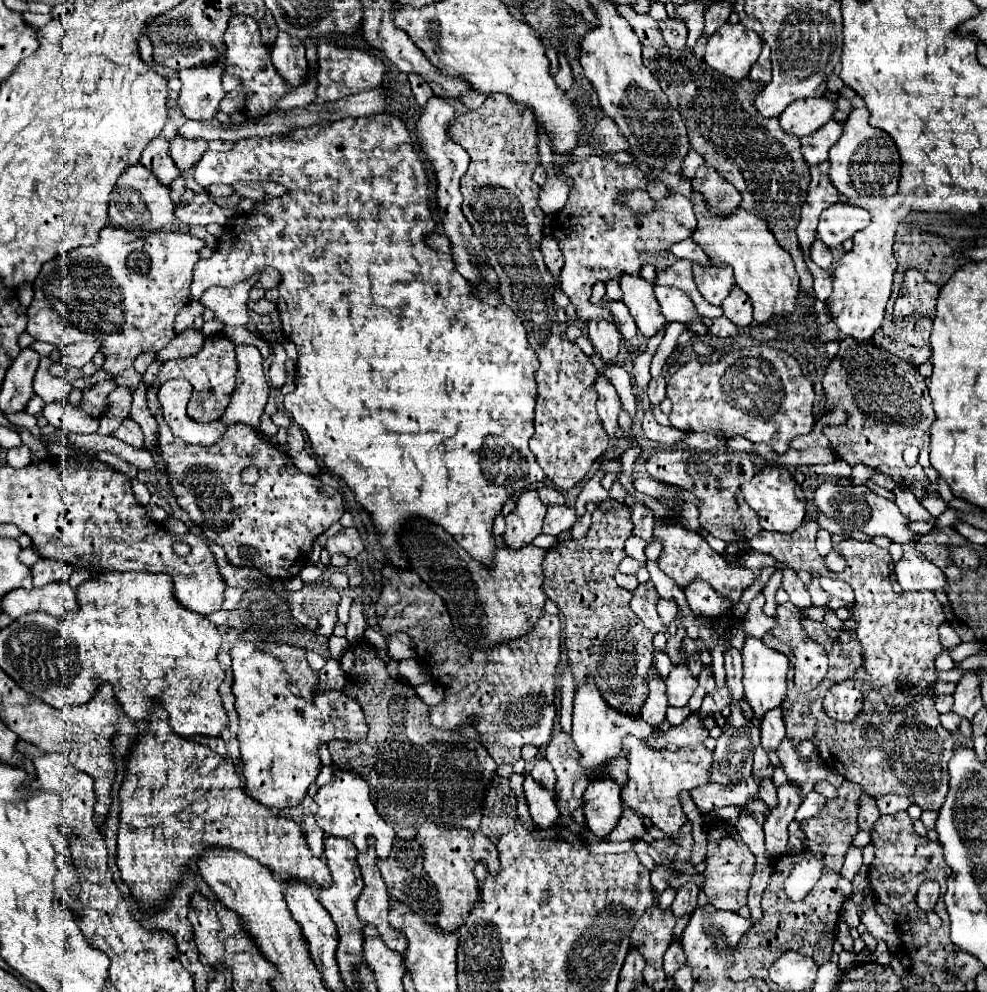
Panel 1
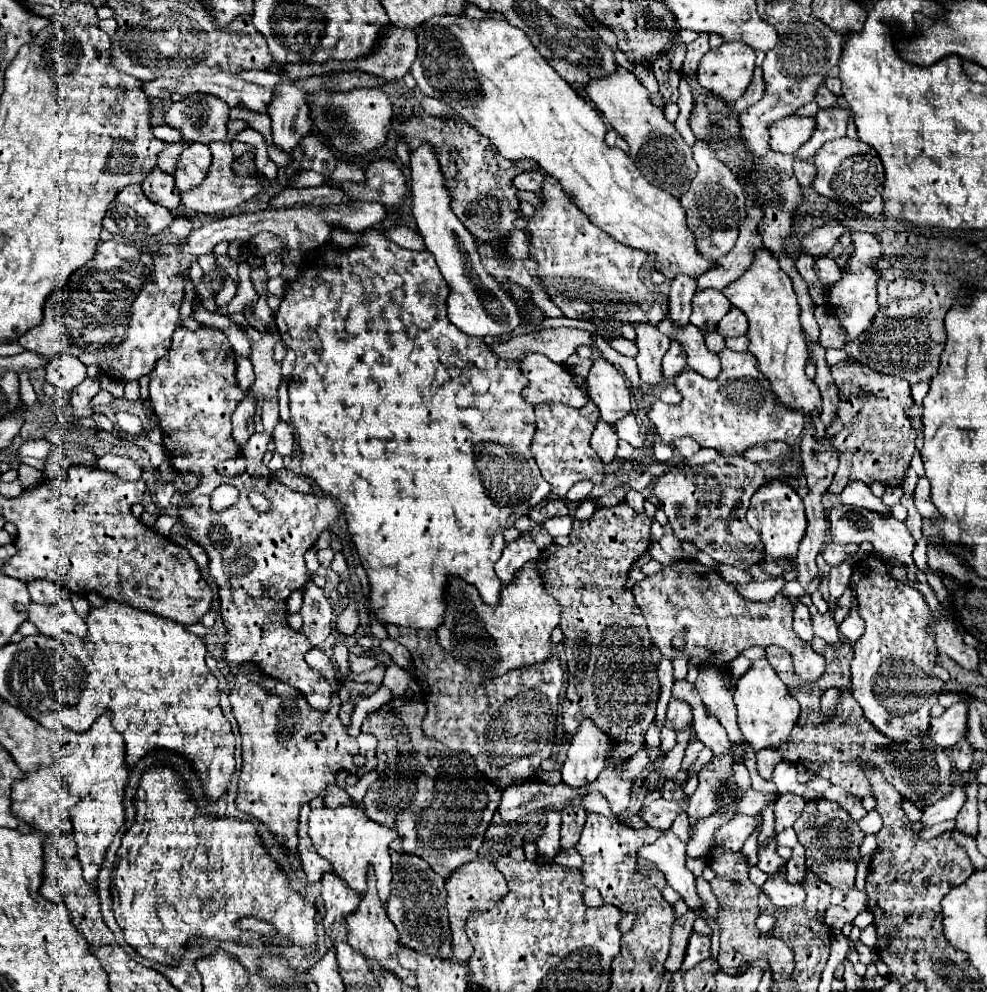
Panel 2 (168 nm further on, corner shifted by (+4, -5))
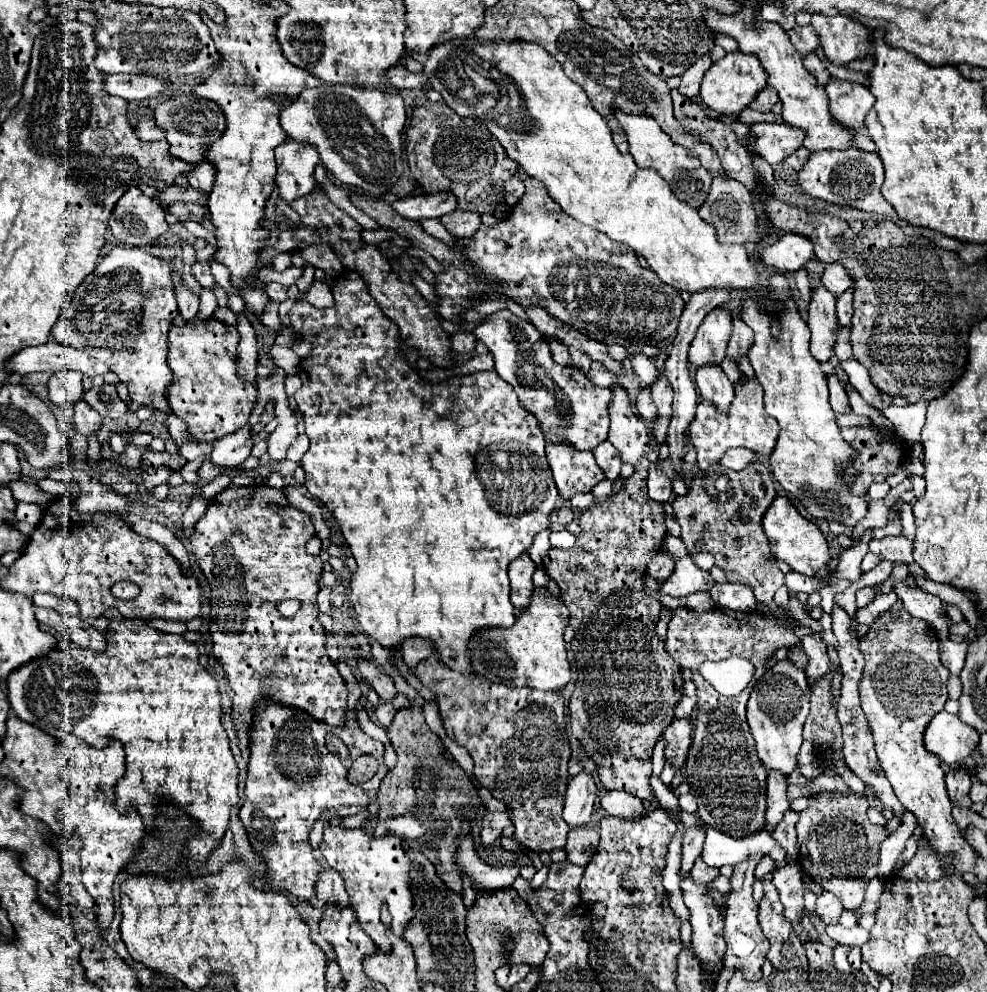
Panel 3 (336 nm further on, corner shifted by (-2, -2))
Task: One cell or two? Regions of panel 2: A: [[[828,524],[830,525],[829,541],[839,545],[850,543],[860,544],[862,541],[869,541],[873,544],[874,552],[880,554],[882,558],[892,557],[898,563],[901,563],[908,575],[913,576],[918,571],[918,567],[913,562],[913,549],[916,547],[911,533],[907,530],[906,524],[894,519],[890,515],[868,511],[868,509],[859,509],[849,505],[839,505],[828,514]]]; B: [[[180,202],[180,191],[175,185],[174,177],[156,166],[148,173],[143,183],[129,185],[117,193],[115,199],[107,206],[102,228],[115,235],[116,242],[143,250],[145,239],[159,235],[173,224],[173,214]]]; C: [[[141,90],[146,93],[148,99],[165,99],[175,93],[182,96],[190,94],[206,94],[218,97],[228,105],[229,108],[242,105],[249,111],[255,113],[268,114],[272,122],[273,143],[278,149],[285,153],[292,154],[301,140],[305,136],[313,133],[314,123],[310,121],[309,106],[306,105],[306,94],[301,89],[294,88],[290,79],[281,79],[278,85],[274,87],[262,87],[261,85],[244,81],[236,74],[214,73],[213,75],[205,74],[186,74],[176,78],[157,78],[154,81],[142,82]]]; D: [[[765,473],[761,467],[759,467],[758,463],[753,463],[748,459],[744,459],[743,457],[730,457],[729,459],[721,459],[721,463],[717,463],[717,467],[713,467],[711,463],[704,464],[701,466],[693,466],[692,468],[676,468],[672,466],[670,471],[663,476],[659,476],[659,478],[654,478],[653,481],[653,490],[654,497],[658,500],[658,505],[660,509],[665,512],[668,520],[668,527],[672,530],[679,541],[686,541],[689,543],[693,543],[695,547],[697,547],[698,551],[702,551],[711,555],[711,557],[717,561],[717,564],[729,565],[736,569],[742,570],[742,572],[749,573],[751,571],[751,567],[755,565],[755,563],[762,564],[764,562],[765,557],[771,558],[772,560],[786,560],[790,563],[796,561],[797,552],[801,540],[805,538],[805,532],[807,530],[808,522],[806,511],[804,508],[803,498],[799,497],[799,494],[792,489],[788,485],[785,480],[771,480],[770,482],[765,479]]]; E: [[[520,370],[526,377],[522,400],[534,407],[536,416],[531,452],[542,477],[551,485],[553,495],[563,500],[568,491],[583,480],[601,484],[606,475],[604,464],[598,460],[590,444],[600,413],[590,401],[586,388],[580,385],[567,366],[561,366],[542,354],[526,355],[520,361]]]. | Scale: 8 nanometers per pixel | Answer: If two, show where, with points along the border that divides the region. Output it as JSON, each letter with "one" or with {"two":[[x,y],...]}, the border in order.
{"A":"one","B":{"two":[[140,184],[140,189],[150,200],[162,204],[172,214]]},"C":{"two":[[275,87],[275,95],[267,108],[268,113]]},"D":{"two":[[768,482],[752,495],[745,513],[748,525],[760,538],[766,556]]},"E":{"two":[[589,400],[581,408],[569,407],[564,403],[547,403],[534,408]]}}

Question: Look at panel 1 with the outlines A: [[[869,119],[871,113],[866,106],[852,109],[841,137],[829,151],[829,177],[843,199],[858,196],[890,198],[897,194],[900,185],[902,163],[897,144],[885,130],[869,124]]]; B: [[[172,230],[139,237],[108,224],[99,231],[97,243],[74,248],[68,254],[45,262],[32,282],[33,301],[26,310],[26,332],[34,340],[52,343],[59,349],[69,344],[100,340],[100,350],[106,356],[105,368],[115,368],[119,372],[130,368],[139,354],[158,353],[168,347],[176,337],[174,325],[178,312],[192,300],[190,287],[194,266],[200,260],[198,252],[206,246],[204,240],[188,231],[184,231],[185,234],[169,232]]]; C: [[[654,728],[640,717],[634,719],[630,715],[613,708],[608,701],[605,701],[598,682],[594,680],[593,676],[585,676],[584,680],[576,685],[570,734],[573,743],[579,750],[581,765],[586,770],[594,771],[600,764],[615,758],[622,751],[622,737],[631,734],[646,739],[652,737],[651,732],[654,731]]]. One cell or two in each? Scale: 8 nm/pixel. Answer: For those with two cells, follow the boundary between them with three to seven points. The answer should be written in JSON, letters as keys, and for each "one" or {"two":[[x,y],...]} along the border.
{"A":"one","B":"one","C":"one"}

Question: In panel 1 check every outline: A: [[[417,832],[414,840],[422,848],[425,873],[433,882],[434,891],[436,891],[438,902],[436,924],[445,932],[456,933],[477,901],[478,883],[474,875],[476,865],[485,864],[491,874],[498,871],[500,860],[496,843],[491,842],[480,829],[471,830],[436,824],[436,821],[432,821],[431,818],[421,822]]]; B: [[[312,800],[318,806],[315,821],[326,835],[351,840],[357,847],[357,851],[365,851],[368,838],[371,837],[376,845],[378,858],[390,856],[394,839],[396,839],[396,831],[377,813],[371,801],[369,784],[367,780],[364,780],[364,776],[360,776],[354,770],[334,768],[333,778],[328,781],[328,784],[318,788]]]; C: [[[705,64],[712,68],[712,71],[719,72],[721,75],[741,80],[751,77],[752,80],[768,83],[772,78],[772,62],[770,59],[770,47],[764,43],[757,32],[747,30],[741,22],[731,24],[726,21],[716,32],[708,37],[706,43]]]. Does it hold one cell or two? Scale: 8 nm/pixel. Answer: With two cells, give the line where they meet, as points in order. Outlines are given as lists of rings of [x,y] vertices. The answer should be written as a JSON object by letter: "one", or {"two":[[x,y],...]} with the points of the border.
{"A":"one","B":"one","C":{"two":[[764,43],[761,46],[758,58],[750,67],[749,76]]}}

